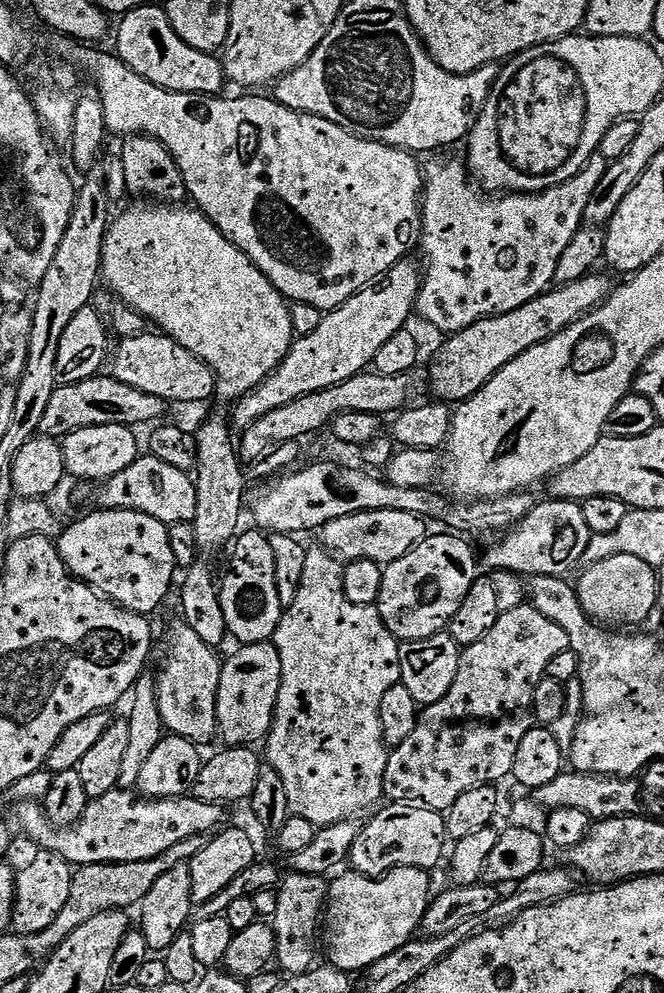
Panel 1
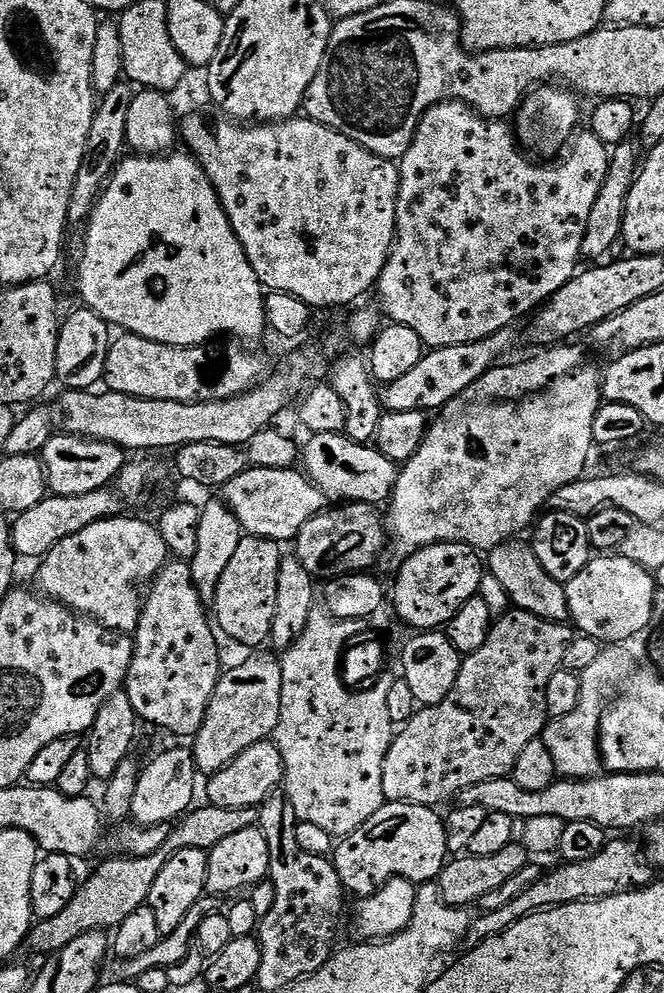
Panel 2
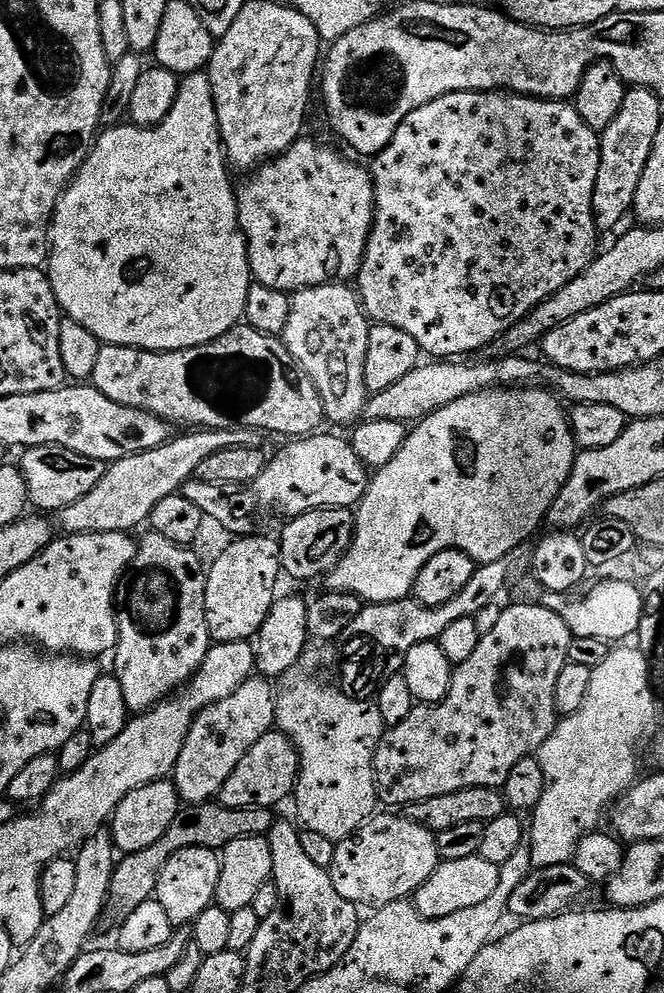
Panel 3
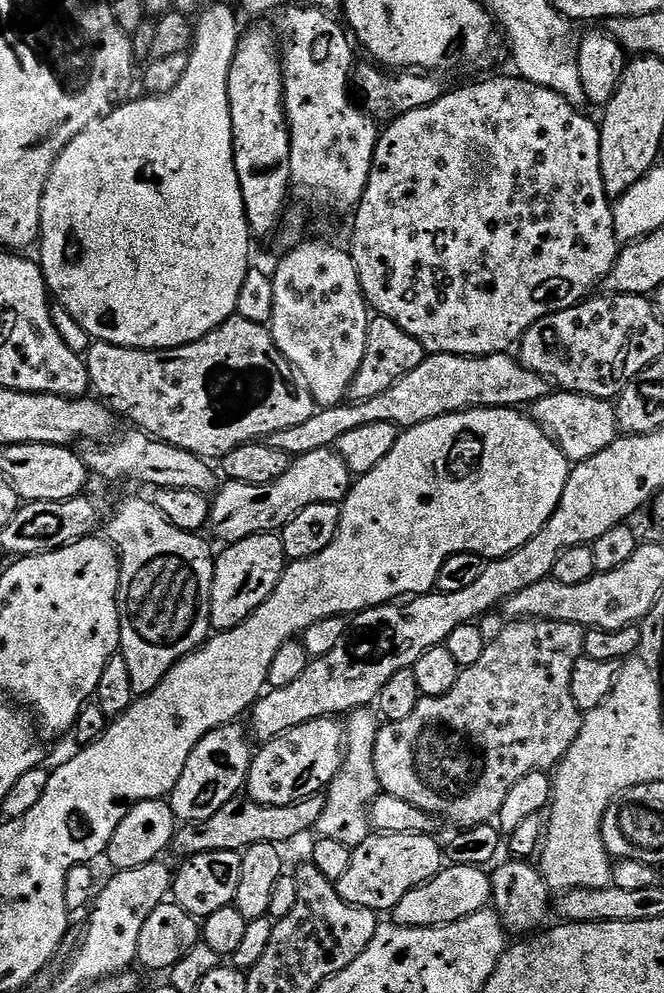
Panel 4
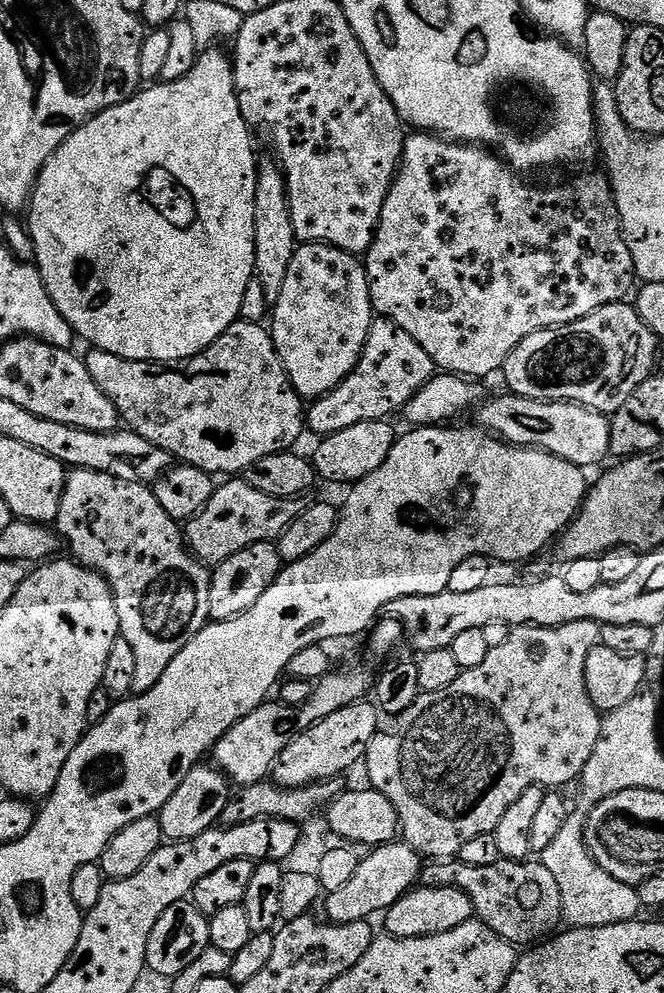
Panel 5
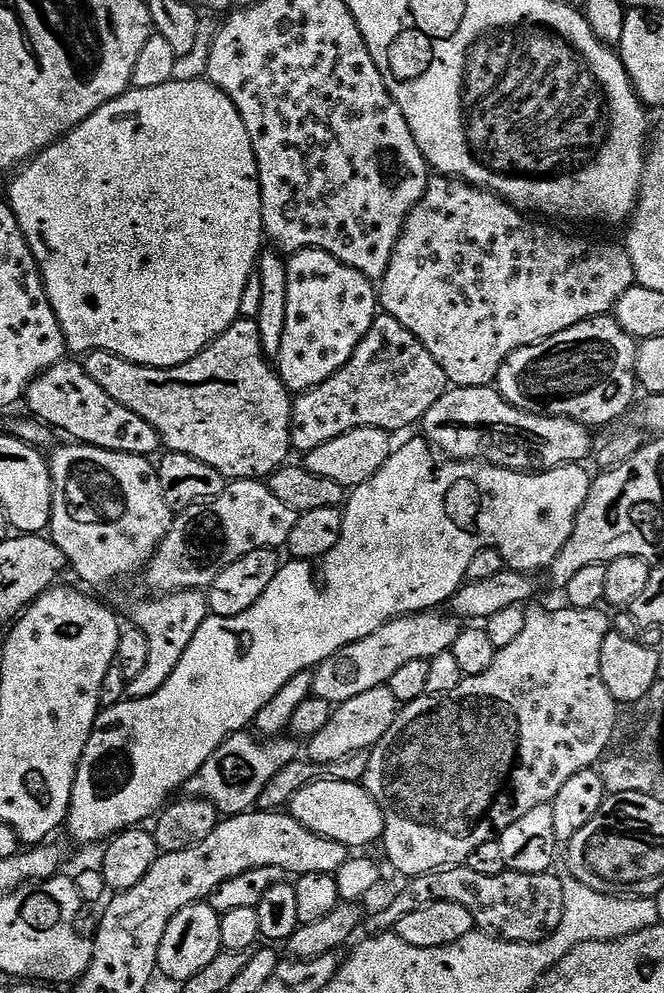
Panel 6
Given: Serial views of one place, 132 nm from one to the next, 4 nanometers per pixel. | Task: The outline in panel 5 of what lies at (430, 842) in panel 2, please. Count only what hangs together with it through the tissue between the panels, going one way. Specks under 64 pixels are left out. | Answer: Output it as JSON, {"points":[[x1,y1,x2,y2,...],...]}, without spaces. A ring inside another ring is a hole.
{"points":[[393,842,382,844,378,848,371,849,361,859,358,870,350,877,350,882,342,886,342,890,327,893,323,901,327,919,333,924,349,924,359,920,371,921,372,916,379,917,388,911,398,898,402,898,413,888,417,887,422,867,422,857,414,851,409,844],[328,899,328,901,326,901]]}

